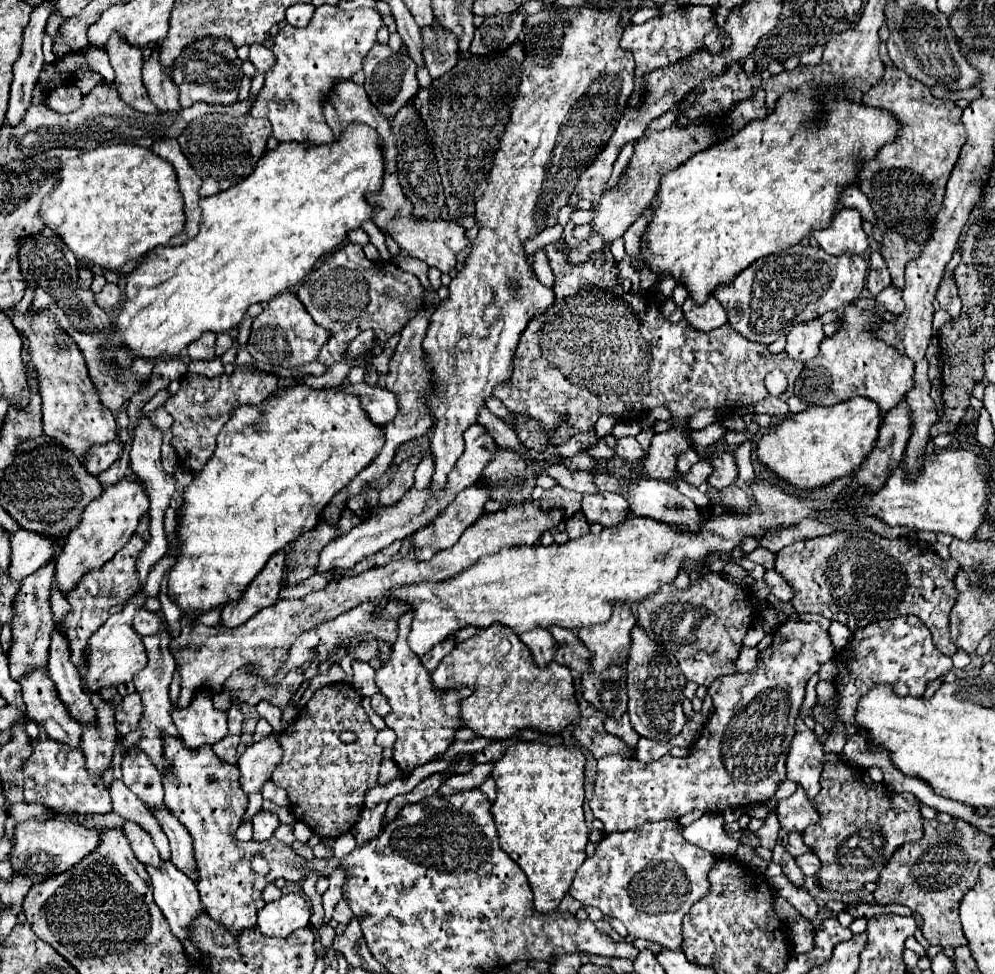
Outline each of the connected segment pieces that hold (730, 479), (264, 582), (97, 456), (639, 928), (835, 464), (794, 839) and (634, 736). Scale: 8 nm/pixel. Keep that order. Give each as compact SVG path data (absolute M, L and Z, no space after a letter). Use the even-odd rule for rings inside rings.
M720 443L716 447L716 451L710 455L710 465L712 465L712 475L708 477L710 487L724 489L738 479L738 469L734 463L734 457L732 457L732 453L720 449Z
M284 551L272 555L260 575L250 583L250 589L242 593L242 597L234 603L222 607L222 625L238 627L252 619L260 609L270 607L278 601L278 593L284 583Z
M110 441L104 445L92 445L86 453L86 457L80 459L80 463L86 467L88 473L98 475L106 471L122 453L122 443L120 441Z
M672 819L660 823L644 823L642 827L610 833L598 845L594 857L586 859L572 881L570 895L578 899L582 905L598 907L604 917L618 919L626 925L628 935L632 939L650 939L660 943L662 947L676 949L682 943L682 919L690 907L710 891L710 883L706 883L706 875L710 867L716 863L716 855L688 843L680 835L680 825Z
M850 399L838 407L810 407L766 429L756 441L756 457L784 483L800 489L826 487L860 467L876 443L880 423L878 407L868 399Z
M790 835L788 845L786 845L786 851L788 851L792 857L798 857L798 855L806 853L806 845L802 843L802 835Z
M624 715L620 721L616 721L616 719L606 719L606 721L604 721L604 729L610 731L610 735L620 737L630 749L634 749L636 743L638 743L638 739L640 739L640 735L630 727L628 715Z

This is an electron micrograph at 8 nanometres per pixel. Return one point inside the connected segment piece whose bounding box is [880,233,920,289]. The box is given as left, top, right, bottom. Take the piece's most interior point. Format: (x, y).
(896, 250)

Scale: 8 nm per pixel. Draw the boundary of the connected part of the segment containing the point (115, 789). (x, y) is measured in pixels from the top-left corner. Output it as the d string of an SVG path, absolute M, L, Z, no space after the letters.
M112 781L110 797L112 797L114 813L118 813L120 817L124 817L126 821L134 821L136 825L140 825L152 837L154 847L158 849L162 861L170 861L168 839L166 839L162 827L158 827L158 821L146 809L146 805L122 781Z

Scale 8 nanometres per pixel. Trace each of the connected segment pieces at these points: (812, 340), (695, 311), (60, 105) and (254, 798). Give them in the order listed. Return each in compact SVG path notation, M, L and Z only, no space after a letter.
M814 319L810 323L802 323L798 327L792 327L786 335L786 353L794 361L808 363L818 355L818 347L824 341L822 321Z
M688 297L684 307L682 307L682 311L684 311L684 319L688 321L688 325L692 329L696 329L696 331L708 333L708 331L718 329L718 327L722 327L726 323L726 311L724 311L724 307L714 297L710 297L708 303L702 305L702 307L698 307Z
M68 85L68 87L56 87L48 91L46 103L52 111L56 113L70 113L74 109L78 109L78 103L82 99L82 93L76 85Z
M252 793L248 797L248 809L246 809L244 817L242 817L242 823L246 823L248 819L252 819L260 811L260 805L262 805L262 795L260 793Z

